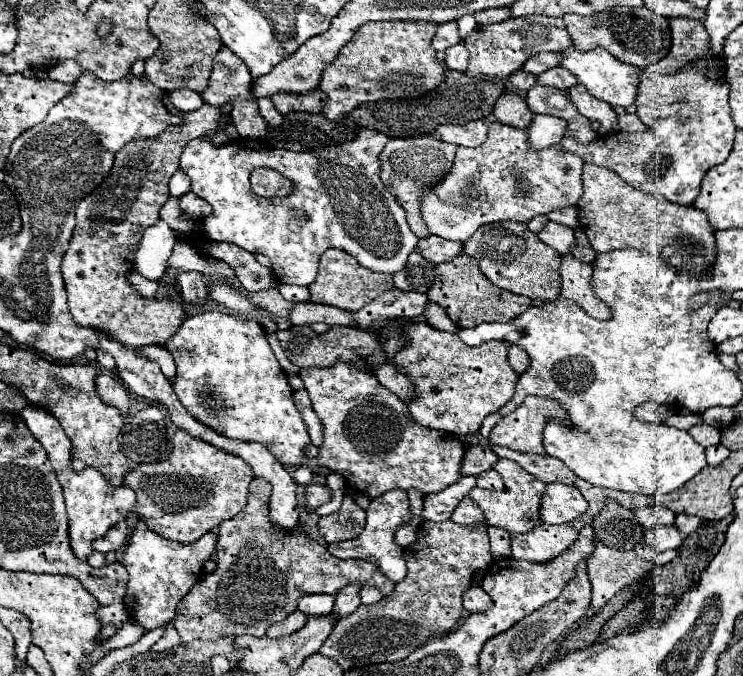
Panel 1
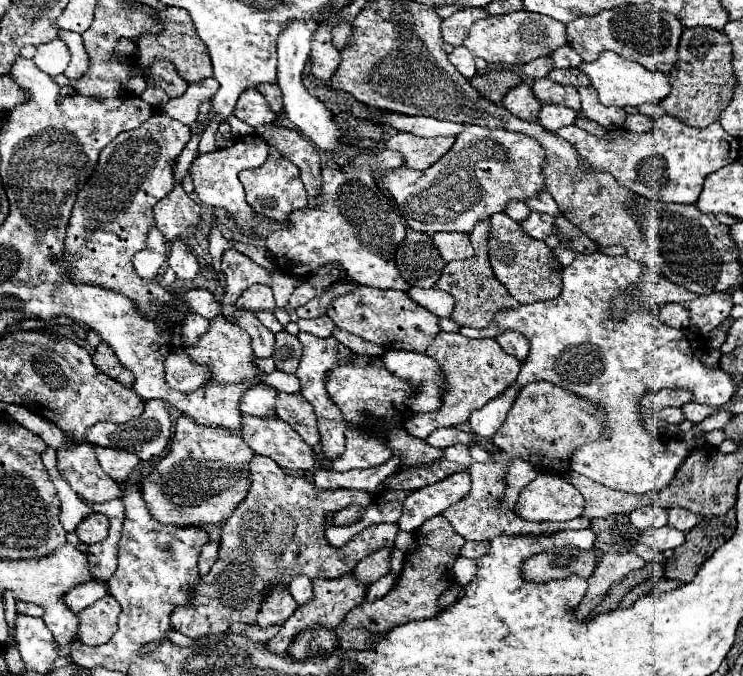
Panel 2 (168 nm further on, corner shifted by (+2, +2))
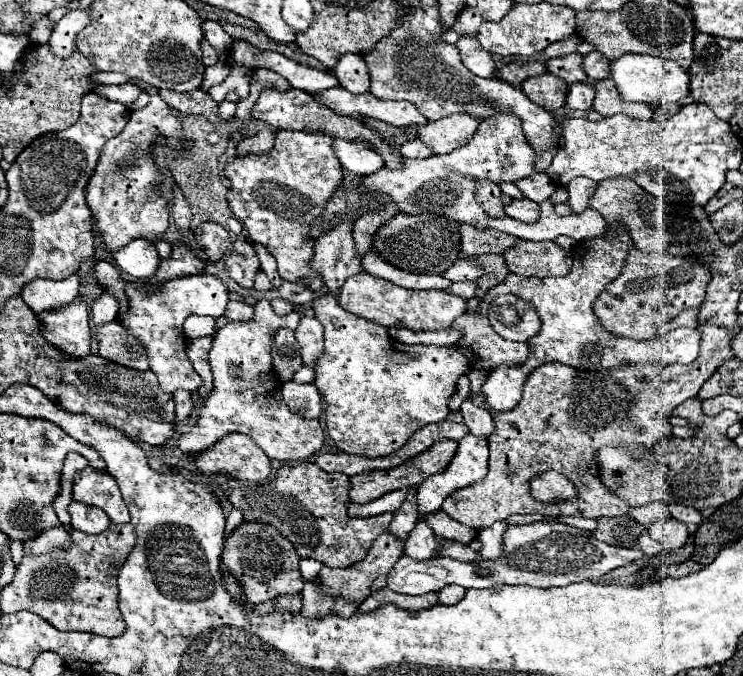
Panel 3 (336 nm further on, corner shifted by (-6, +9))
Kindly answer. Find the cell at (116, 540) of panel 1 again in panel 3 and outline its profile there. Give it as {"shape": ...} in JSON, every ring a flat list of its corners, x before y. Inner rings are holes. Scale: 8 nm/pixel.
{"shape":[[73,501,69,505,69,513,71,513,71,525,77,531,83,531,83,533,89,533,89,535,103,533,111,523,103,509,91,507,91,505,85,505,85,503,77,503,77,501]]}

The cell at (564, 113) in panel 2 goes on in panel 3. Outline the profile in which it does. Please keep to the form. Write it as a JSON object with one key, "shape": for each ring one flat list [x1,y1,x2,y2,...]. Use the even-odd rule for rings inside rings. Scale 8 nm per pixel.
{"shape":[[569,85,567,91,567,101,565,101,565,109,569,111,589,111,593,105,593,97,595,97,595,89,593,85]]}

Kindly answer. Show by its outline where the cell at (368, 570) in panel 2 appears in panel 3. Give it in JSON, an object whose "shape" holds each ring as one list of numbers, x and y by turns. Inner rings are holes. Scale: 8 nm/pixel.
{"shape":[[413,487,405,503,401,505,401,509,395,513,391,525,387,527,387,533,395,535,395,539,399,541,405,541,413,531,415,523,417,523,417,499,415,499,415,487]]}

